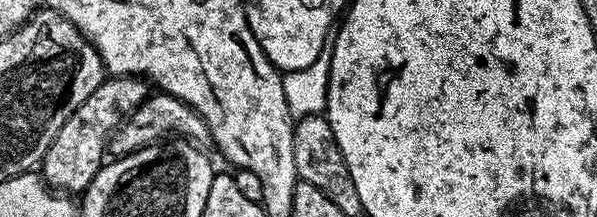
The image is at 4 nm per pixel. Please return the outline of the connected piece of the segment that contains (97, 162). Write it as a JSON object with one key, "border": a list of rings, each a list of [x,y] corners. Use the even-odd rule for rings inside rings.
{"border":[[[105,77],[104,82],[98,84],[94,92],[90,92],[90,97],[82,100],[74,116],[70,116],[70,120],[58,128],[58,136],[54,136],[50,148],[44,154],[44,161],[38,167],[44,181],[57,192],[84,191],[106,161],[110,132],[117,130],[121,122],[133,110],[137,110],[149,94],[149,83],[143,78]]]}

